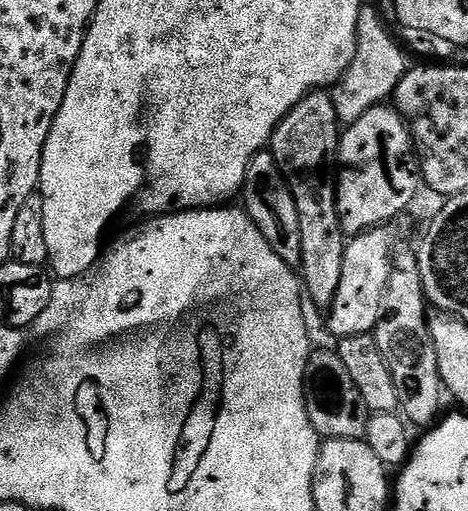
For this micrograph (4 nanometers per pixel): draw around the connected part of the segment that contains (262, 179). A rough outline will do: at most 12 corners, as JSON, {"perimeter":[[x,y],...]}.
{"perimeter":[[272,152],[251,159],[244,212],[283,263],[301,264],[295,199]]}

